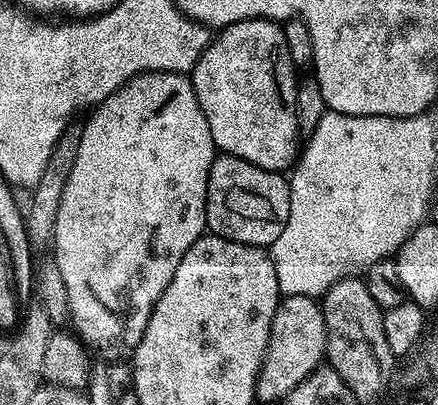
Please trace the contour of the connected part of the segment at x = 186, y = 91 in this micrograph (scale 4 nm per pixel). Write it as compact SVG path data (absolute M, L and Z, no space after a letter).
M166 72L140 74L132 78L121 90L101 102L88 116L88 123L85 124L84 130L79 131L78 156L74 160L74 168L70 168L70 180L66 180L66 192L62 192L62 204L58 206L54 269L61 274L61 279L66 286L72 322L74 326L78 326L77 333L93 351L96 349L101 354L97 354L101 359L124 358L128 360L138 348L142 340L142 332L146 332L146 324L150 320L154 304L158 304L162 292L166 292L166 284L174 280L174 271L178 268L178 264L182 264L182 256L186 256L186 252L205 233L206 188L210 180L210 168L212 162L218 157L218 151L210 136L210 124L206 124L206 116L198 104L198 96L192 87L192 79L183 74L167 74Z

